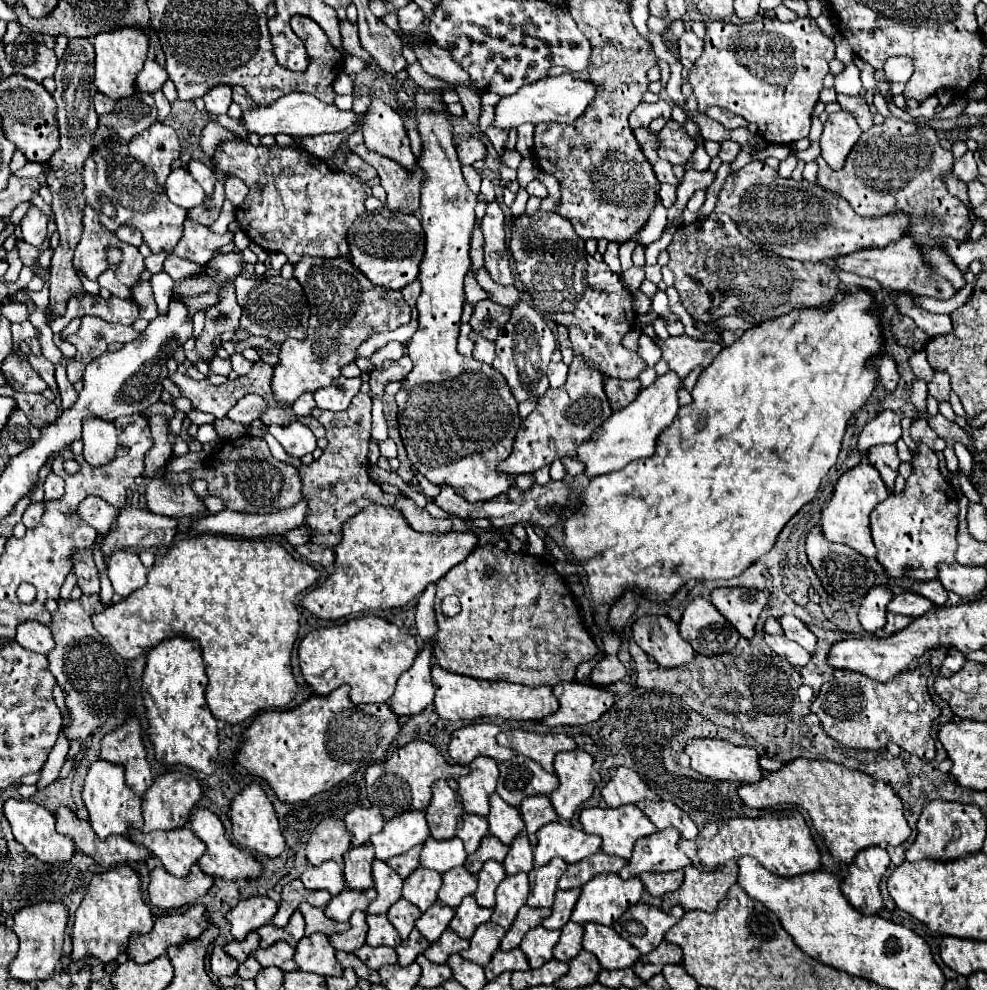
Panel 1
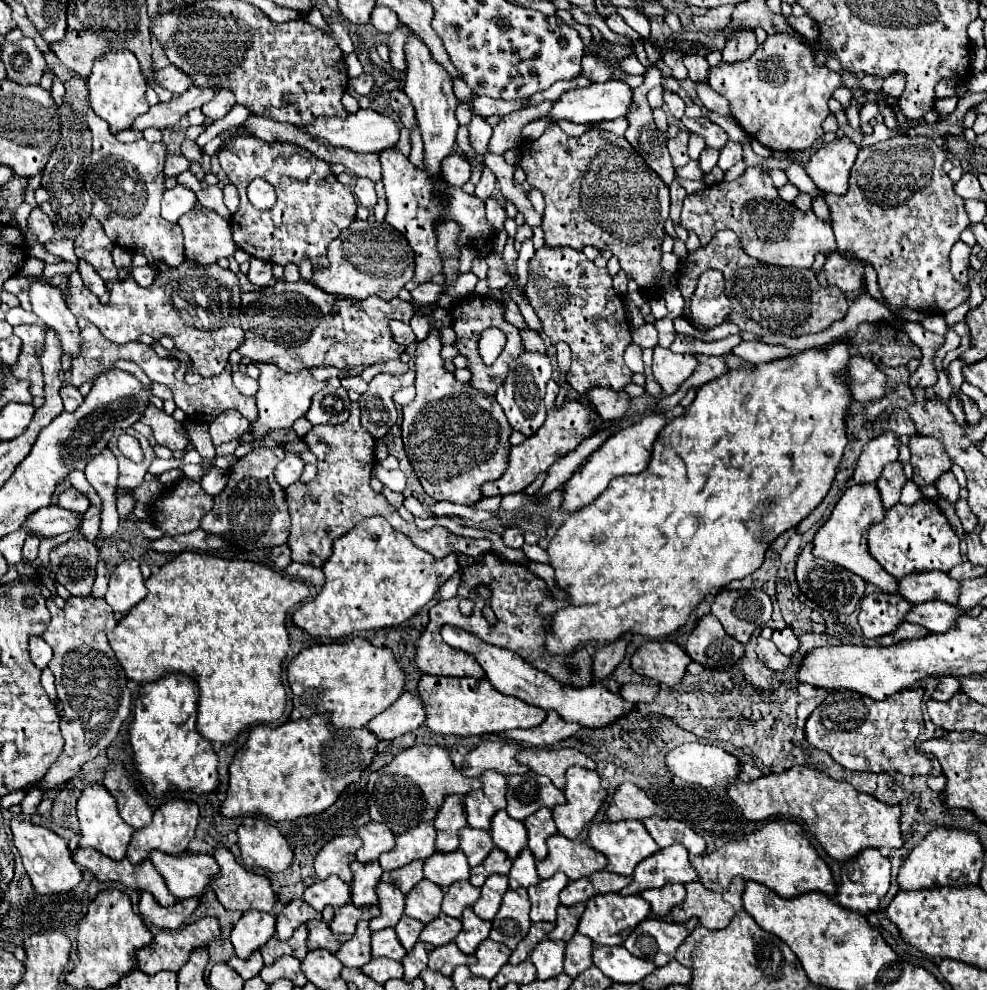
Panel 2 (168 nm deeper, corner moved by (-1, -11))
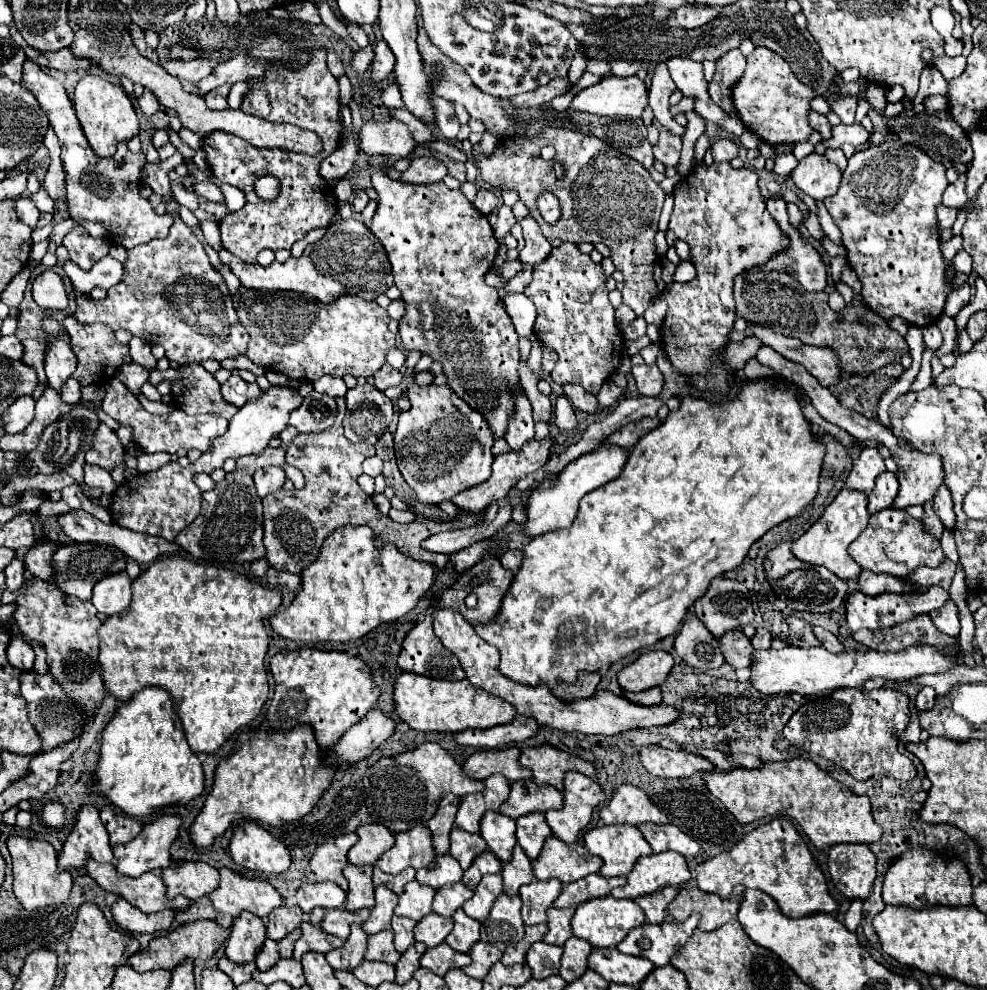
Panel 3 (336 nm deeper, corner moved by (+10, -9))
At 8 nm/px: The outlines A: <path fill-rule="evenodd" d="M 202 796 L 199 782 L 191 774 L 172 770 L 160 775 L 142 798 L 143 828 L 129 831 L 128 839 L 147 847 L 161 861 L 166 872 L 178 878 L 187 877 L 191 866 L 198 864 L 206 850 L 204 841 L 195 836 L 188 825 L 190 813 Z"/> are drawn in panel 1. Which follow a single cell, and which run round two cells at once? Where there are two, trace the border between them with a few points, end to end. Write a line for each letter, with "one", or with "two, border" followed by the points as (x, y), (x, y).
A: two, border (187, 825), (168, 831), (155, 829), (145, 832), (139, 830)

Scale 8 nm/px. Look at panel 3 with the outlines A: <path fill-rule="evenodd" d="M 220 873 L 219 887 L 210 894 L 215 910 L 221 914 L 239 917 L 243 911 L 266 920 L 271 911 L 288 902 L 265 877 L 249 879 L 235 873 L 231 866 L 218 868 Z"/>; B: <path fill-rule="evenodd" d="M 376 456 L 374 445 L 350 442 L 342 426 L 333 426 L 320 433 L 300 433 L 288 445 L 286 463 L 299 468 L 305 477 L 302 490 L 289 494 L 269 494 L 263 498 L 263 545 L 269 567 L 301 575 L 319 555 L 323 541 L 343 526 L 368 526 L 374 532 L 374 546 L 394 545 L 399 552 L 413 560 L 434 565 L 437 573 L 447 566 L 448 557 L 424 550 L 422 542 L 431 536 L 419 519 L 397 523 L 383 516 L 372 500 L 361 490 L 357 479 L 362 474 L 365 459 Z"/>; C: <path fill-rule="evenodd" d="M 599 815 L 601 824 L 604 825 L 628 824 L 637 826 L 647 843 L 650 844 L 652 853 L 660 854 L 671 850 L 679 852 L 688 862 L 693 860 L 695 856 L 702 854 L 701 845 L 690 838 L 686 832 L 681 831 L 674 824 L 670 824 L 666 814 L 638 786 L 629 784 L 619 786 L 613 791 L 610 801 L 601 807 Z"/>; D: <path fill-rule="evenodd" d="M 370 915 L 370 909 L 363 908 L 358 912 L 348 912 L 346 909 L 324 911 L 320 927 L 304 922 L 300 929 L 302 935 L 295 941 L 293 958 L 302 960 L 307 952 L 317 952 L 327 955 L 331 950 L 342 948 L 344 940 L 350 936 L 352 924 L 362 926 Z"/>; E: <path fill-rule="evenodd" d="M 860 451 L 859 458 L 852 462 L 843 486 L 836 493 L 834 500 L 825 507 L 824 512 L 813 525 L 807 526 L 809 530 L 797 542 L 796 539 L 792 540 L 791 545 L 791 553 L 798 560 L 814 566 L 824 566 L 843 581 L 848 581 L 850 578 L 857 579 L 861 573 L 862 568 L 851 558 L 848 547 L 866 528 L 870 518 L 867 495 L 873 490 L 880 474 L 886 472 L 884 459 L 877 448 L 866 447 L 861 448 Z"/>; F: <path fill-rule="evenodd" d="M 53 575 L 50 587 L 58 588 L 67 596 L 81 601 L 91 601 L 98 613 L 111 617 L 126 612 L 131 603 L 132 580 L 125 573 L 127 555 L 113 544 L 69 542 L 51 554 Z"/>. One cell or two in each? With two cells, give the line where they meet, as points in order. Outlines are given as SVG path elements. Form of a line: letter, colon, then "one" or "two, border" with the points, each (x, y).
A: one
B: one
C: two, border (668, 823), (652, 823), (649, 821), (640, 823), (637, 826)
D: two, border (320, 926), (327, 933), (331, 933), (343, 941)
E: two, border (843, 486), (857, 489), (866, 495)
F: two, border (124, 571), (105, 575), (100, 579), (92, 588), (91, 600)

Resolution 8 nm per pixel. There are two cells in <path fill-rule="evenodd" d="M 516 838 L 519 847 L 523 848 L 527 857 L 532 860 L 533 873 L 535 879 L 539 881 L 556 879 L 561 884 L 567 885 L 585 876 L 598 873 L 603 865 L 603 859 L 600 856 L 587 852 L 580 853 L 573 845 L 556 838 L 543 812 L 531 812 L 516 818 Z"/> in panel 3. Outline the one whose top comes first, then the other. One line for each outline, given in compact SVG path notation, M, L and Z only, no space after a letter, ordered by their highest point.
M531 812L516 818L518 845L532 861L539 857L545 840L551 835L553 832L543 812Z
M554 835L545 840L539 857L532 861L536 880L556 879L564 885L598 873L602 865L600 856L580 853L573 845L566 844Z

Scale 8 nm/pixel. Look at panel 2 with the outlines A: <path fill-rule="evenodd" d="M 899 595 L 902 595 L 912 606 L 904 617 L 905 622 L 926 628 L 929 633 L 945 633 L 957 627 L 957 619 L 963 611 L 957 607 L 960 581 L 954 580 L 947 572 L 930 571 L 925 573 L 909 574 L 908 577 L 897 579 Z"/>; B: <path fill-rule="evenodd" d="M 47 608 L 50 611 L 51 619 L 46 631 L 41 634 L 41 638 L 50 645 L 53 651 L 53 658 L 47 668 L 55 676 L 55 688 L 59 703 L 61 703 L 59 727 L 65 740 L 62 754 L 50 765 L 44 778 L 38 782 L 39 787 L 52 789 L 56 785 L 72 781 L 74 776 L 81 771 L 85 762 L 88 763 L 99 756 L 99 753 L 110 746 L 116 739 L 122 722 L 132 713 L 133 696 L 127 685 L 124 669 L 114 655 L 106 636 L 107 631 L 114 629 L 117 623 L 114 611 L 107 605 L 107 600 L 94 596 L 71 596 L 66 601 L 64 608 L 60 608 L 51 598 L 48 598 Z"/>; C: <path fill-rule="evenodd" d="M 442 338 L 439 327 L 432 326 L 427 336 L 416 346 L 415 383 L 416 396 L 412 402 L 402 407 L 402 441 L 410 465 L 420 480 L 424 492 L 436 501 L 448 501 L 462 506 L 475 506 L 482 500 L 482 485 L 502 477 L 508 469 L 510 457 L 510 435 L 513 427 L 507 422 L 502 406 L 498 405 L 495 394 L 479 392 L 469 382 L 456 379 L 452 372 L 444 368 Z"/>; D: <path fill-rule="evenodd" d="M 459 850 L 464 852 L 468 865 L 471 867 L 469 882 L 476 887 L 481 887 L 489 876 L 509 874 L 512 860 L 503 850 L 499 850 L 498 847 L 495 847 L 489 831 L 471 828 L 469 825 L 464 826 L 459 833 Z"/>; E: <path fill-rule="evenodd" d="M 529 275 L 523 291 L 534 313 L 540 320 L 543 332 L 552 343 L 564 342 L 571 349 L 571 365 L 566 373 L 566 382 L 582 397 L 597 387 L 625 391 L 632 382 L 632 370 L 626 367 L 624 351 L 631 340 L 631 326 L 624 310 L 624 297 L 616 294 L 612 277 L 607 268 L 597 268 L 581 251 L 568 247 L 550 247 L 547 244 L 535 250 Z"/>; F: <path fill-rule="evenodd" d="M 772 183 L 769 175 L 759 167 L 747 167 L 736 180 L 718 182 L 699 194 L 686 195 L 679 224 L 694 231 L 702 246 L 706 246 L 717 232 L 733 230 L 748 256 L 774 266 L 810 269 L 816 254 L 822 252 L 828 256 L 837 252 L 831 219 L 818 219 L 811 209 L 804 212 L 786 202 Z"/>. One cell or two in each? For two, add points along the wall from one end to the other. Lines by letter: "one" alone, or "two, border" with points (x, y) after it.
A: two, border (912, 604), (928, 600), (941, 600), (956, 605)
B: one
C: one
D: two, border (495, 847), (480, 863), (471, 867)
E: one
F: one

